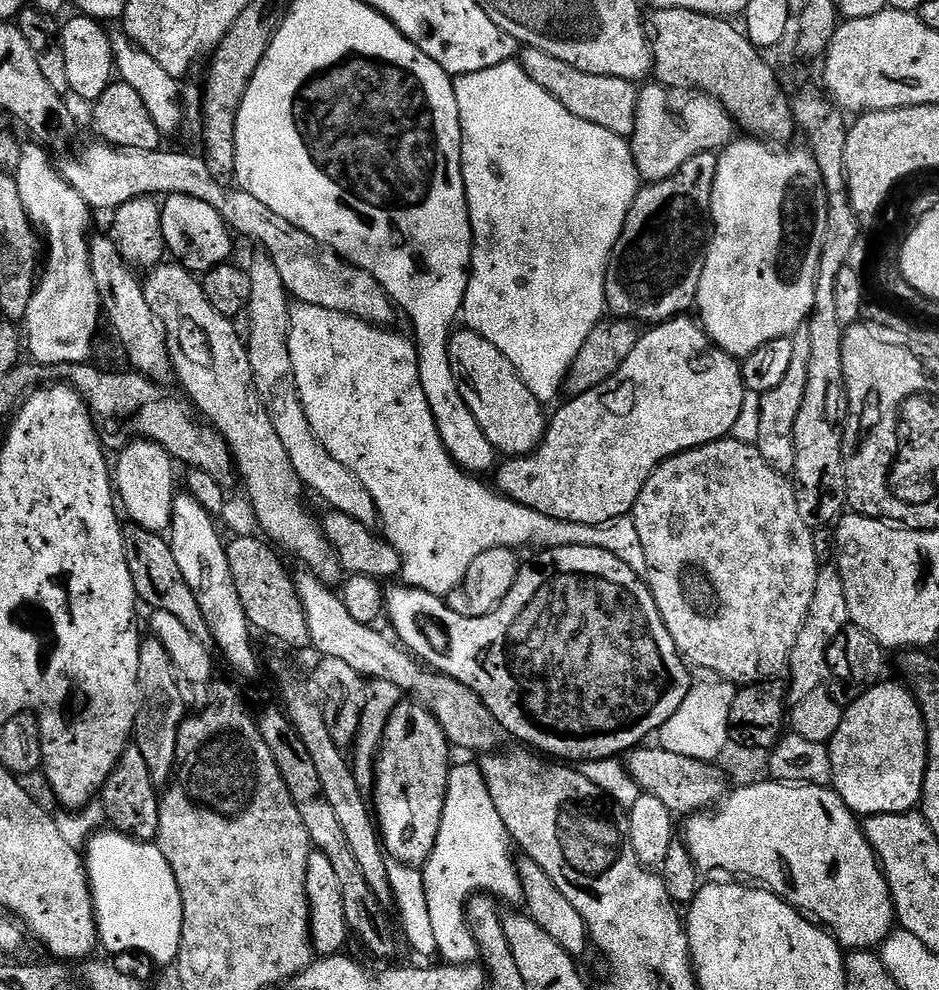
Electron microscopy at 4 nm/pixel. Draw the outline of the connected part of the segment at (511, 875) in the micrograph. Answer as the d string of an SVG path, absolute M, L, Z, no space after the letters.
M475 763L449 767L438 838L430 858L422 866L431 927L443 963L473 963L477 947L466 911L472 896L495 896L509 906L523 901L522 882L516 869L518 860L512 857L512 852L512 836L498 815L498 806L494 806L494 798L490 798L486 778L479 767Z

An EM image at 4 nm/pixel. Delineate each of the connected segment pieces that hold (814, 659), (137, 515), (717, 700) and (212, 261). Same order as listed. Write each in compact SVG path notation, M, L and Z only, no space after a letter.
M821 567L818 582L814 586L814 602L810 602L806 622L802 622L802 630L798 630L798 642L794 642L794 650L788 659L786 687L789 705L802 702L814 694L814 690L825 687L828 678L828 651L834 638L838 638L838 634L849 624L846 586L842 586L842 574L835 567Z
M133 439L128 447L123 448L118 453L117 462L114 464L114 491L122 505L122 512L125 517L132 519L131 523L139 528L141 532L153 534L164 534L172 527L172 507L174 498L178 491L176 480L172 477L172 467L174 461L168 455L168 451L162 446L158 446L152 440Z
M705 668L697 669L693 673L682 705L659 730L659 747L678 756L688 756L704 762L717 761L726 744L730 742L729 712L735 693L735 685L723 681L716 672L710 672Z
M172 195L163 201L161 208L165 247L171 257L188 272L207 274L210 269L231 259L233 235L224 219L212 206L186 195Z

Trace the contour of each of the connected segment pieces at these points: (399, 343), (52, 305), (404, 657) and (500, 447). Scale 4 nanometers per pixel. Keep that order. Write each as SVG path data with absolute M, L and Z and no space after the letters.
M296 302L292 304L290 310L288 346L290 362L294 362L294 378L298 378L298 394L302 398L306 418L310 418L310 426L314 430L314 434L322 442L322 446L326 446L328 453L338 462L342 462L342 466L346 466L353 472L358 478L358 482L362 482L362 486L366 486L366 490L370 490L370 498L374 498L376 503L376 514L379 523L381 525L384 523L384 531L382 531L384 540L392 544L394 550L398 550L401 559L406 560L406 575L402 580L405 587L422 587L435 596L446 598L455 590L457 583L464 579L464 573L466 570L470 570L470 565L474 563L474 558L478 558L478 554L486 554L486 550L494 550L495 548L521 550L520 548L526 547L527 544L533 544L536 550L565 548L566 546L590 546L598 550L606 550L610 554L614 554L614 558L626 562L626 566L630 566L630 570L634 570L634 574L638 574L641 578L647 577L646 553L642 550L642 542L638 538L638 526L634 526L631 515L623 516L621 520L614 520L609 525L568 524L564 520L555 520L546 514L538 514L538 510L530 510L526 506L514 503L508 496L500 495L499 491L493 490L491 487L488 489L480 481L483 479L459 468L454 462L454 458L450 458L450 454L438 434L434 414L430 414L430 402L426 402L426 394L422 394L415 343L409 337L407 340L404 336L394 336L390 332L392 331L383 330L381 327L367 324L364 320L347 316L341 312L326 310L322 306L310 306L309 304Z
M30 142L24 144L22 150L22 162L18 162L18 166L15 170L16 185L18 186L18 194L22 198L22 206L26 210L26 214L32 220L32 223L36 225L37 229L42 233L43 239L46 241L46 259L42 264L42 271L39 273L36 288L32 291L32 297L28 303L28 309L24 315L22 321L22 332L26 337L26 352L28 352L33 361L37 364L45 366L59 366L61 364L87 364L93 359L92 357L92 343L96 340L96 323L101 323L102 309L100 307L100 295L98 294L98 286L94 282L94 274L92 273L92 266L90 264L90 250L88 249L88 242L90 239L90 231L88 227L92 224L92 216L94 216L93 209L88 207L88 203L80 197L78 190L74 190L68 184L68 181L64 179L63 175L58 171L54 165L48 161L49 153L45 151L39 143Z
M297 571L294 579L300 605L306 614L306 626L312 639L311 647L317 648L321 657L339 658L346 662L346 666L351 666L359 676L369 681L385 680L400 688L404 694L411 694L434 714L453 749L465 748L468 752L491 754L501 747L501 729L488 707L478 698L478 694L474 694L474 690L462 686L462 682L454 678L429 670L423 663L417 662L412 653L399 643L391 639L388 641L382 633L375 632L377 629L373 625L354 622L343 599L337 593L335 596L332 593L335 591L329 585L323 584L313 572Z
M471 330L453 331L448 342L450 370L454 370L454 382L458 382L458 394L470 406L470 414L478 418L482 434L491 442L497 453L508 458L529 456L544 440L546 431L545 405L522 382L514 366L498 350L490 346L486 338Z

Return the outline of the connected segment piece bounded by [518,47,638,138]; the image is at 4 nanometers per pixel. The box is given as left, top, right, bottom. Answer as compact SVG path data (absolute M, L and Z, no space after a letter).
M525 47L519 53L518 63L526 70L526 74L530 74L530 78L534 78L534 82L538 82L538 86L542 86L542 90L546 90L546 94L558 98L558 102L562 102L562 106L566 106L566 110L570 110L574 118L582 118L582 122L594 122L594 126L602 126L602 130L610 130L610 134L631 137L638 106L638 88L633 81L610 78L602 74L586 74L586 70L574 70L570 62L562 62L562 58L553 58L551 54L546 54L537 48Z

